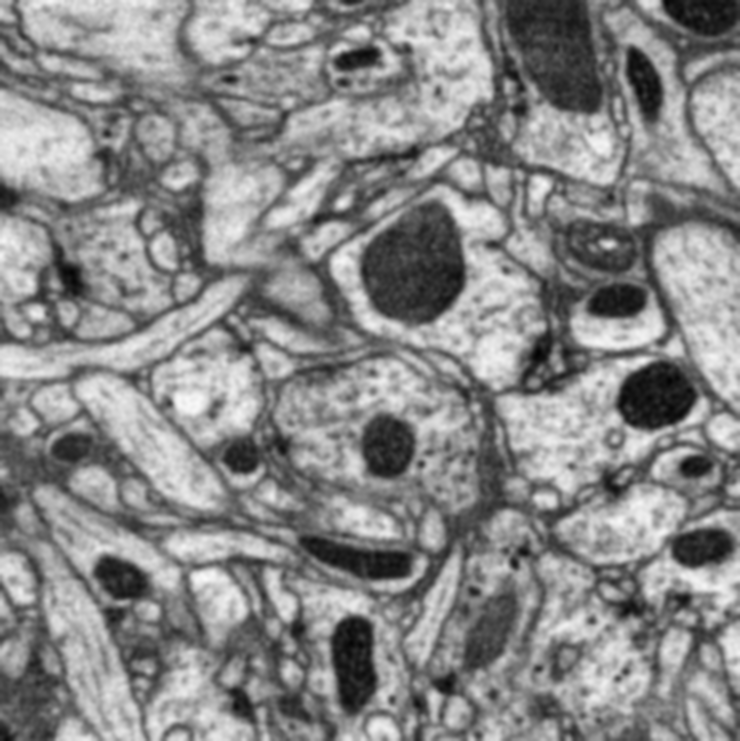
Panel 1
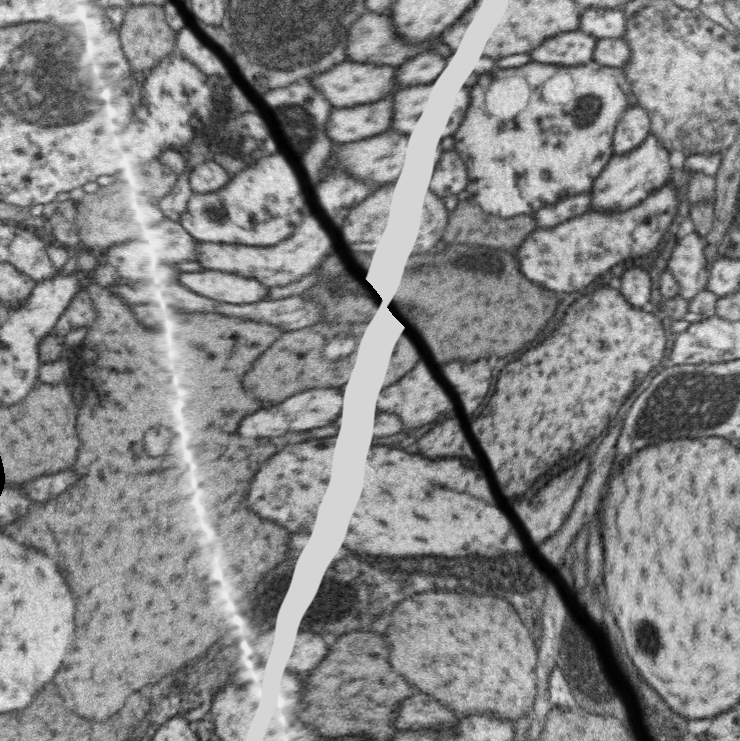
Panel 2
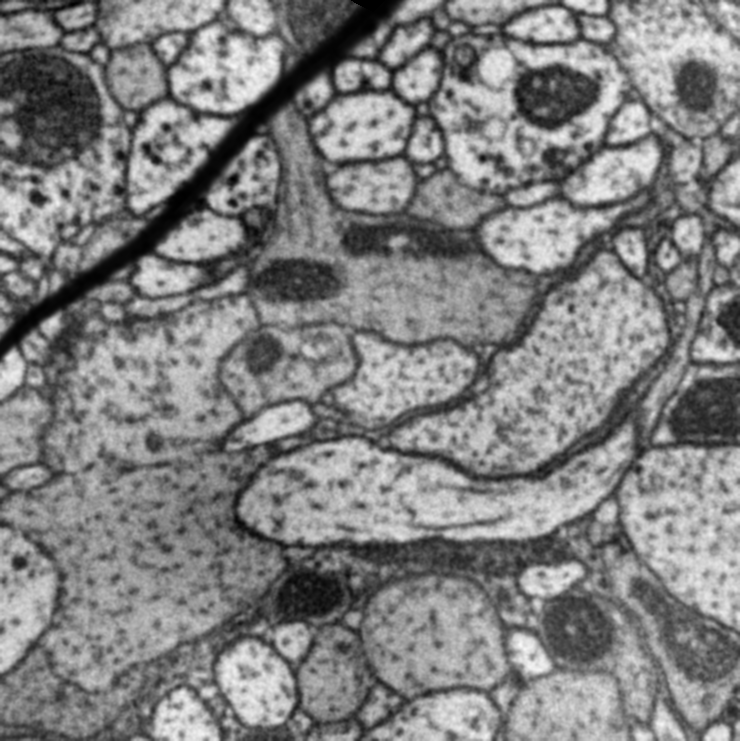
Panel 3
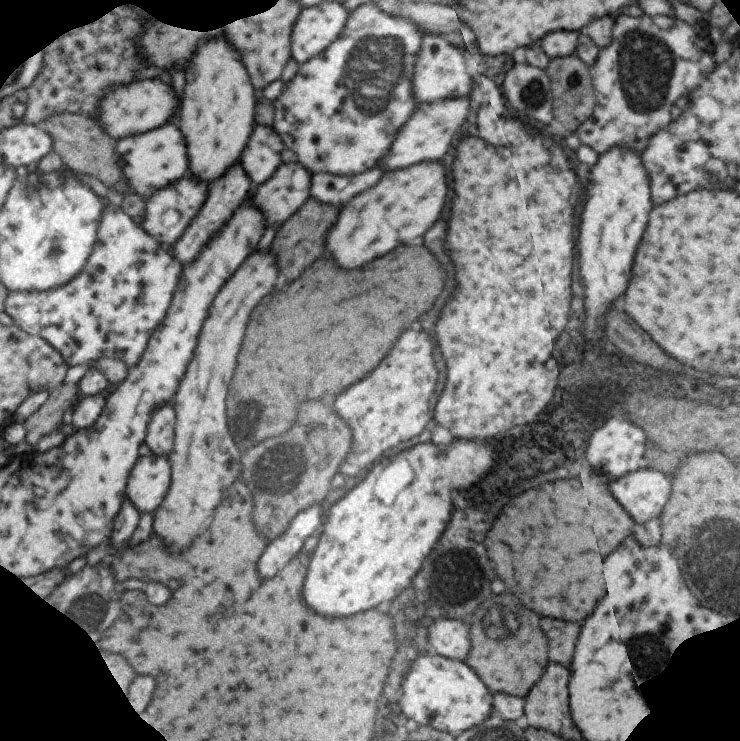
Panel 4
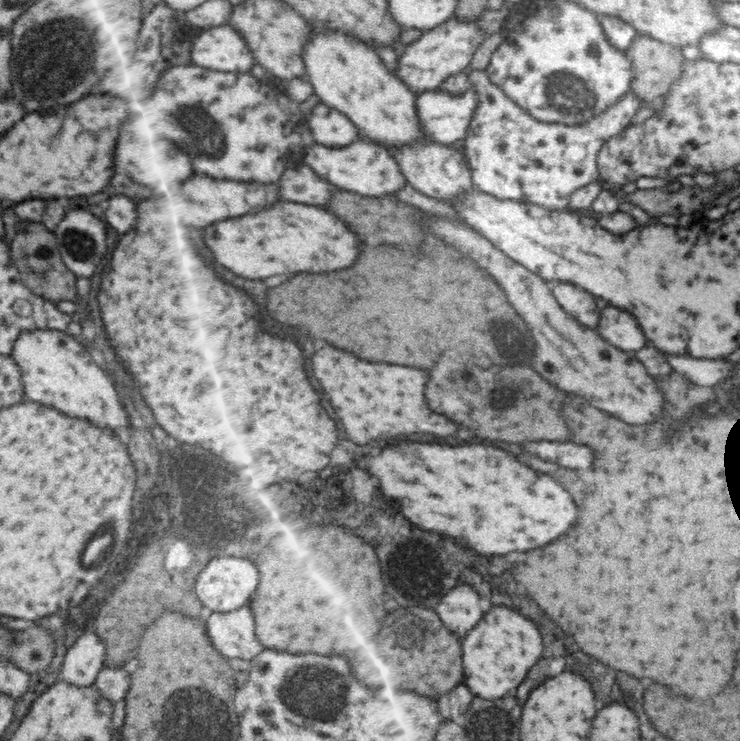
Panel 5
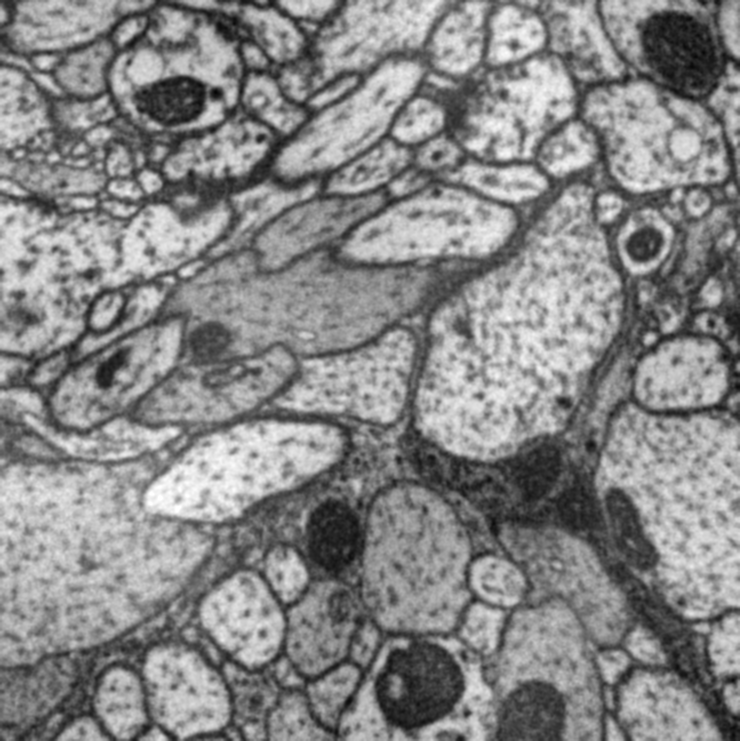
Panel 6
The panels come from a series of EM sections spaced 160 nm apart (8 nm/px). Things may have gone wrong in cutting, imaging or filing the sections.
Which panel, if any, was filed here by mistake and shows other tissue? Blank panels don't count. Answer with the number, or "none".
1

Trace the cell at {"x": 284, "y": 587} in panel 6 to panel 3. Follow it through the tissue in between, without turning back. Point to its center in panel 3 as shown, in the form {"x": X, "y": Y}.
{"x": 293, "y": 641}

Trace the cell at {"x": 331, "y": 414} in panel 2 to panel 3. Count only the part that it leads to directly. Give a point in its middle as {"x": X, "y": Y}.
{"x": 283, "y": 420}

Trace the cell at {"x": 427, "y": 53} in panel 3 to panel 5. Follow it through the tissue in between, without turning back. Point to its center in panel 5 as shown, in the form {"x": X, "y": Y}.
{"x": 328, "y": 129}

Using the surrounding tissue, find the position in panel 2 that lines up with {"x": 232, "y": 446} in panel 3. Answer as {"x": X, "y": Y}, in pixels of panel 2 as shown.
{"x": 229, "y": 432}

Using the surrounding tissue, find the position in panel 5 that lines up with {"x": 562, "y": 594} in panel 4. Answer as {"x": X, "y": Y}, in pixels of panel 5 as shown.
{"x": 339, "y": 644}

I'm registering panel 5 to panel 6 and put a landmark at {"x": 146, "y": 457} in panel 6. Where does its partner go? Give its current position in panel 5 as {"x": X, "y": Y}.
{"x": 592, "y": 471}

